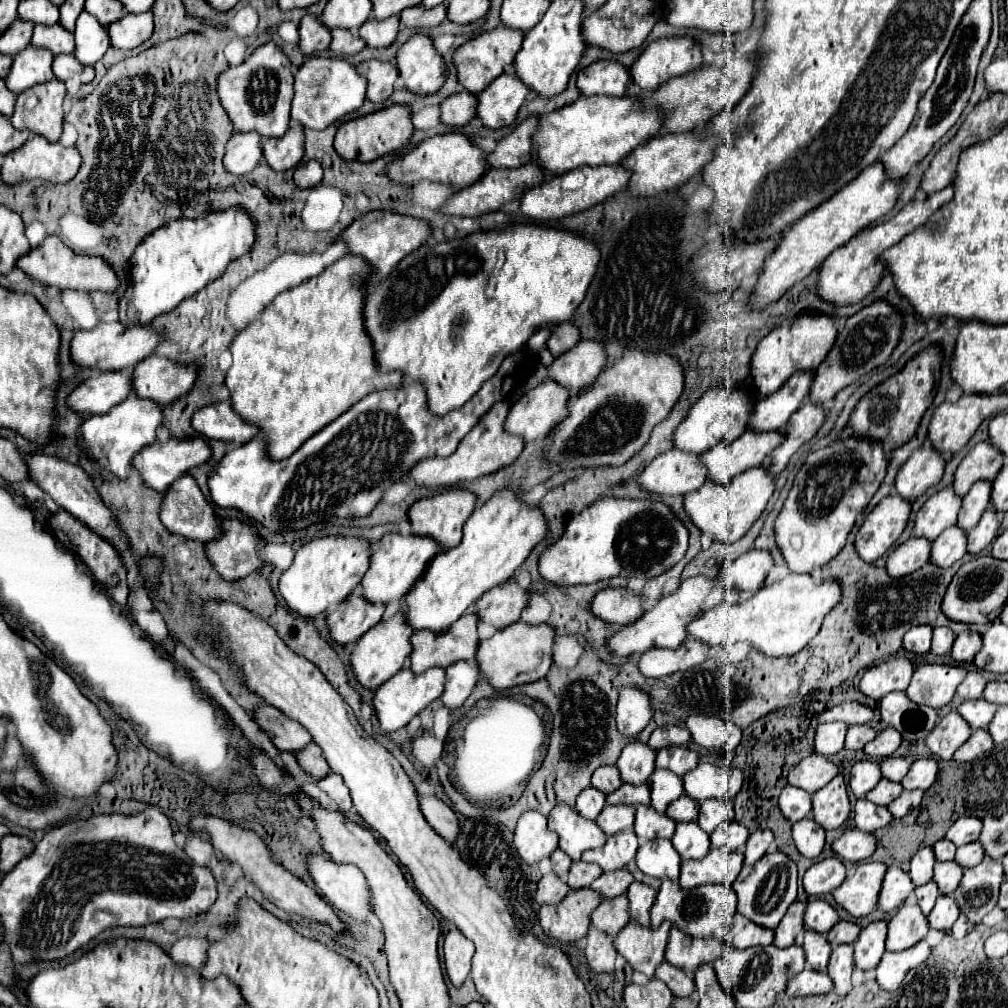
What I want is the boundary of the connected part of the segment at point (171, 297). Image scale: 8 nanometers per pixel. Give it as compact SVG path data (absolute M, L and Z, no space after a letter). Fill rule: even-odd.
M229 207L225 211L211 211L197 219L177 219L169 221L161 229L153 231L149 237L141 241L141 245L135 249L131 263L129 263L129 287L125 295L119 299L119 319L125 325L135 323L151 323L157 315L173 311L183 299L195 295L201 291L207 283L215 281L223 275L229 261L247 255L253 247L257 225L253 223L253 217L241 209L241 207Z

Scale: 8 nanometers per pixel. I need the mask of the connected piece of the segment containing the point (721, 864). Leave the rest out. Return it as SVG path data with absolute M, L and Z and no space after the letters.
M727 847L711 849L705 859L687 859L681 863L679 885L683 889L699 887L705 883L721 883L729 887L743 867L743 853L729 851Z

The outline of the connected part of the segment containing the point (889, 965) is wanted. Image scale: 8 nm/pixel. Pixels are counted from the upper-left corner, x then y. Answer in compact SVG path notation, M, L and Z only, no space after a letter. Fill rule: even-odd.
M925 939L905 951L887 951L875 969L879 985L887 991L895 991L901 985L903 977L909 973L909 969L921 965L929 955L931 947Z

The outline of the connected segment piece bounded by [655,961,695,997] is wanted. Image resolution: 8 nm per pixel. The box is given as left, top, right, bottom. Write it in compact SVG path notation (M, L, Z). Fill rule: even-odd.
M661 963L655 971L655 979L661 979L675 997L687 997L693 993L693 977L687 971L681 971L679 967L673 967L671 963Z

